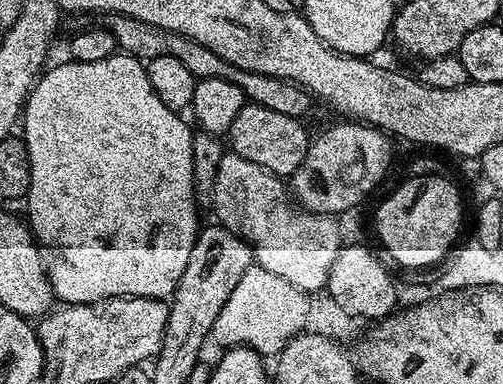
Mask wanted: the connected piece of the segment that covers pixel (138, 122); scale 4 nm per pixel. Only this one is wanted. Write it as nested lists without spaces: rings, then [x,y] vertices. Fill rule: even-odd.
[[[116,54],[101,62],[77,64],[66,62],[56,68],[48,67],[40,75],[36,85],[31,89],[26,105],[21,113],[21,135],[29,150],[31,163],[31,185],[25,197],[29,227],[38,243],[46,246],[52,244],[59,251],[59,260],[49,268],[51,289],[55,292],[56,301],[64,305],[101,303],[115,297],[148,296],[167,298],[179,285],[181,274],[185,274],[185,262],[189,262],[189,250],[193,250],[193,242],[201,227],[199,216],[195,213],[195,183],[193,166],[193,146],[191,139],[193,128],[182,120],[180,113],[174,108],[165,106],[161,98],[153,90],[147,77],[144,61],[133,56]]]

